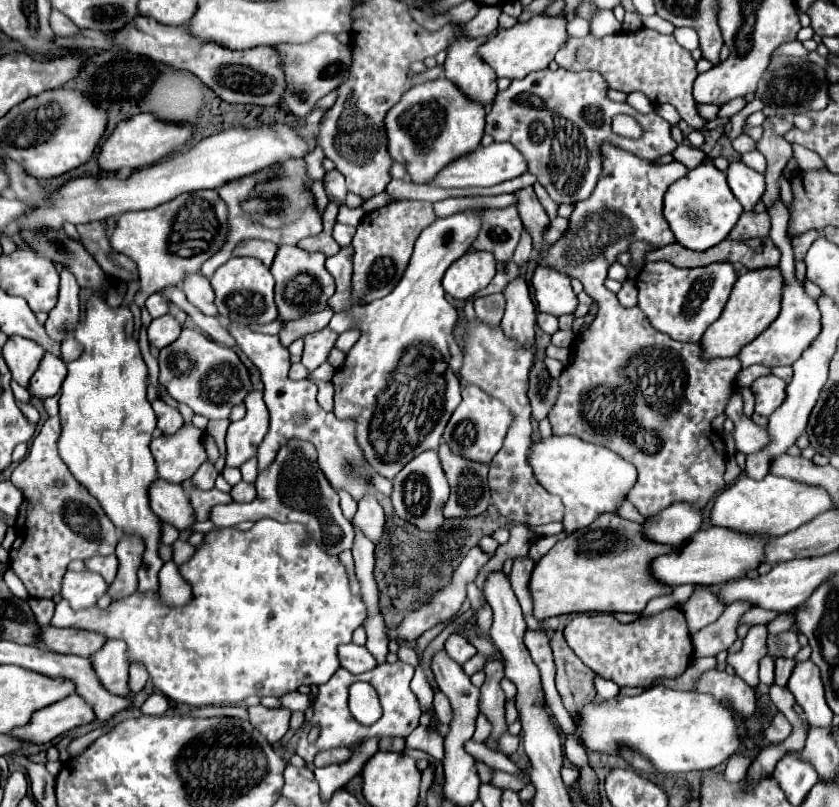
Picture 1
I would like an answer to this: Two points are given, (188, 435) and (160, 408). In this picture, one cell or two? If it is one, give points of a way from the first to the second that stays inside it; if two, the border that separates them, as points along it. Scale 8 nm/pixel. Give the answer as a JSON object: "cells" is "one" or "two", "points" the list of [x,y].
{"cells":"two","points":[[162,435],[174,436],[183,427],[184,424]]}

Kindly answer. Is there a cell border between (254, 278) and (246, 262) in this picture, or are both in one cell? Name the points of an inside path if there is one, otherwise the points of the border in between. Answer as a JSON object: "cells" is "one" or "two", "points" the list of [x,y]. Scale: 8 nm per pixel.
{"cells":"one","points":[[254,270]]}

